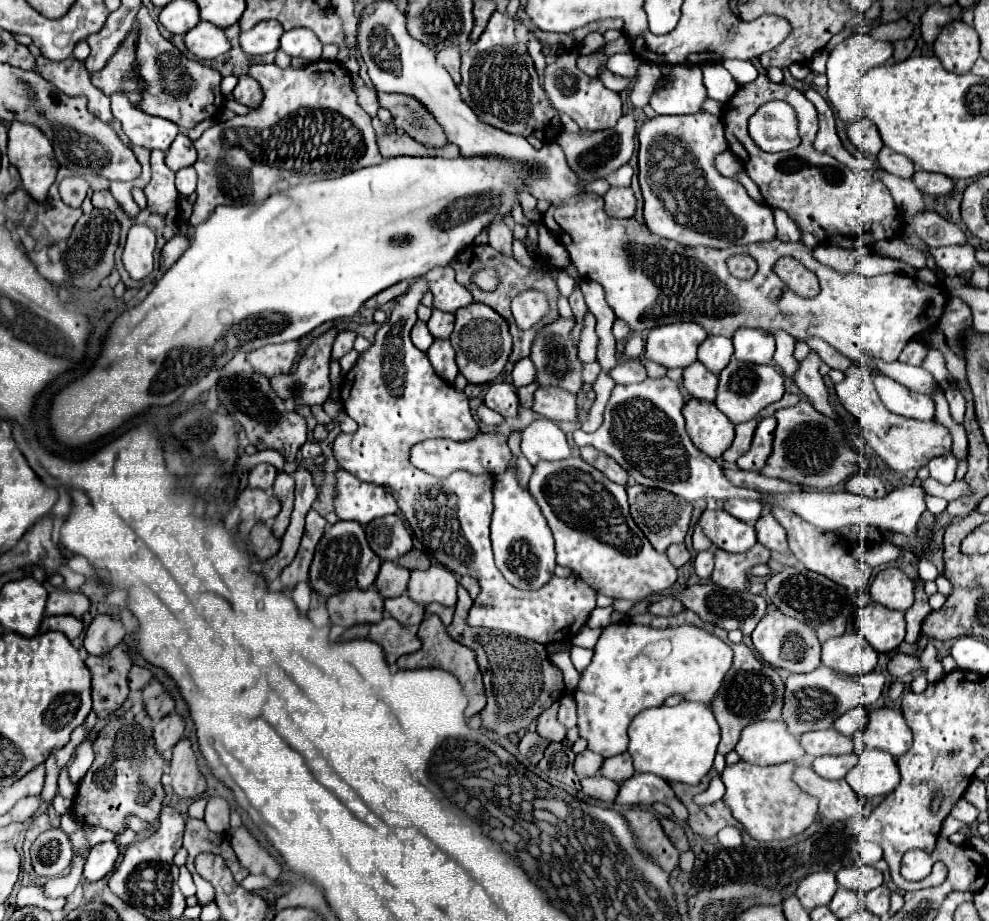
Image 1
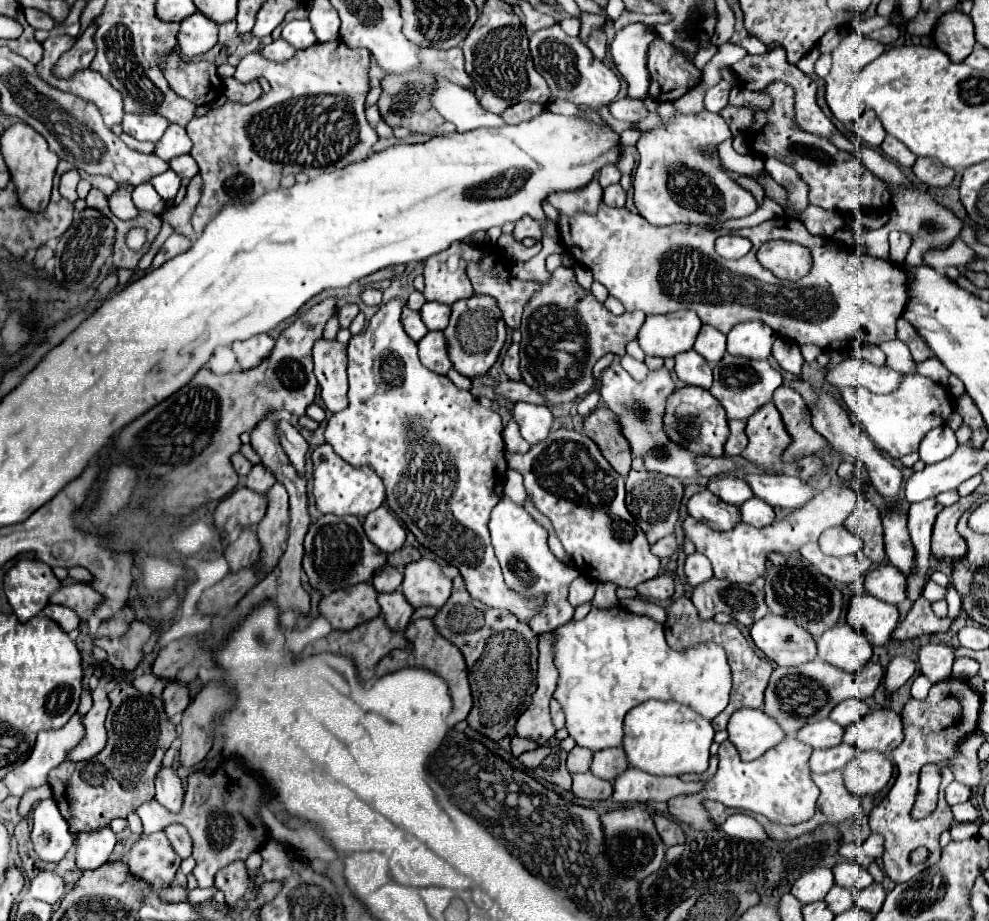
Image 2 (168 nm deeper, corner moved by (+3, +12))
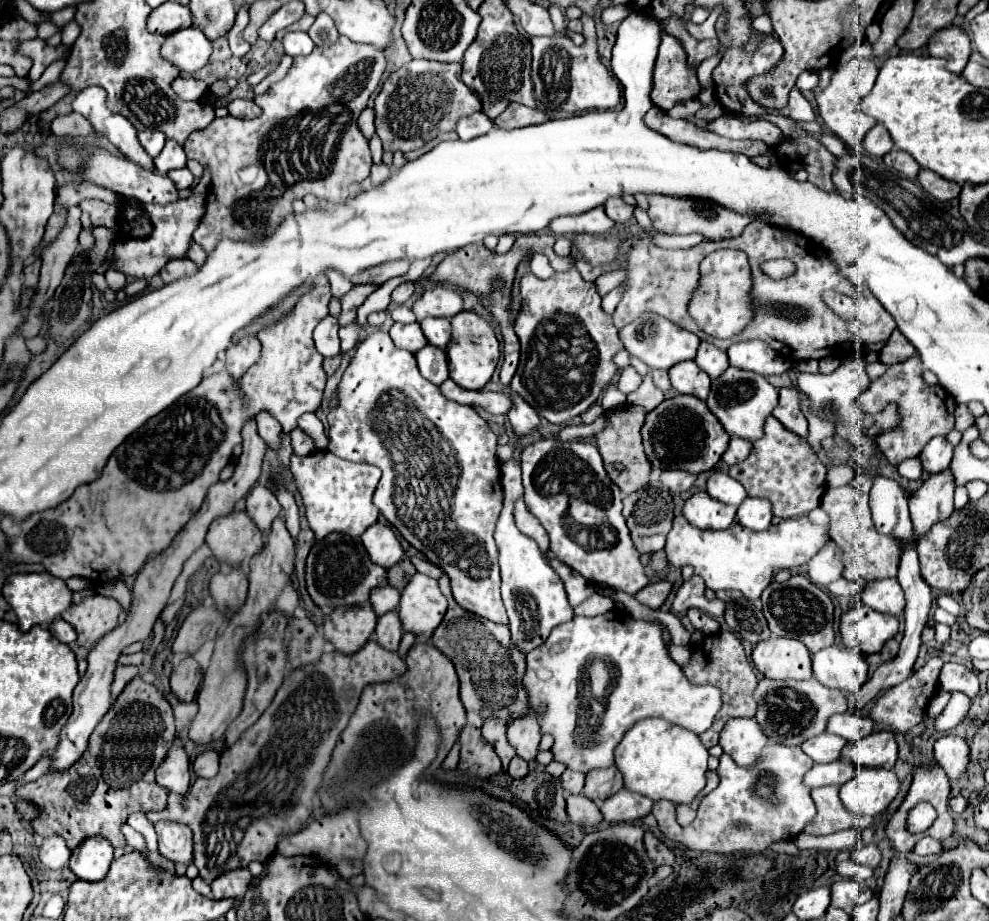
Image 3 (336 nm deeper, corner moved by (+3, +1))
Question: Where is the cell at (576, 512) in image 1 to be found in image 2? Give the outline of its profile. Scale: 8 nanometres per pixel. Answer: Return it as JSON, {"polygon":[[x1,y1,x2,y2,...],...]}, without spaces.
{"polygon":[[558,428,548,434,546,440,534,444,526,454,506,454,508,468,518,470,524,476,524,486,532,504,550,518,558,540,570,554,574,568,596,582,614,582,622,588,634,588,644,580,652,580,660,572,660,558,650,552,646,534,640,530,624,502,624,478,614,472,608,460,602,456,596,442,582,432]]}

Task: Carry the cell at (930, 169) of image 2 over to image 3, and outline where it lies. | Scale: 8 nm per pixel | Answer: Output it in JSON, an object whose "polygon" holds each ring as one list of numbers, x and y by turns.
{"polygon":[[922,169,918,173,918,181,938,201,950,201,950,199,960,195,960,185,958,183,952,183,952,181,944,179,944,177,936,175,934,171,928,171,928,169]]}

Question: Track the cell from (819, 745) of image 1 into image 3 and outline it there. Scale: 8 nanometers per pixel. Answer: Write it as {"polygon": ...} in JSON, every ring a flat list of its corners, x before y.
{"polygon":[[820,733,808,741,802,743,802,749,808,757,814,759,814,763,832,763,840,757,842,747,846,745,844,739,840,739,838,735,832,733]]}

